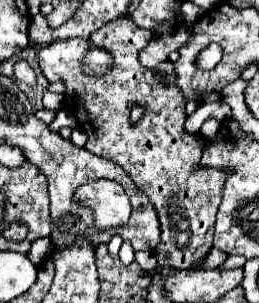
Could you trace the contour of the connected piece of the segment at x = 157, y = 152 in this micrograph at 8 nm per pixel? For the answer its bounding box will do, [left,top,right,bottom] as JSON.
[38,16,224,270]

